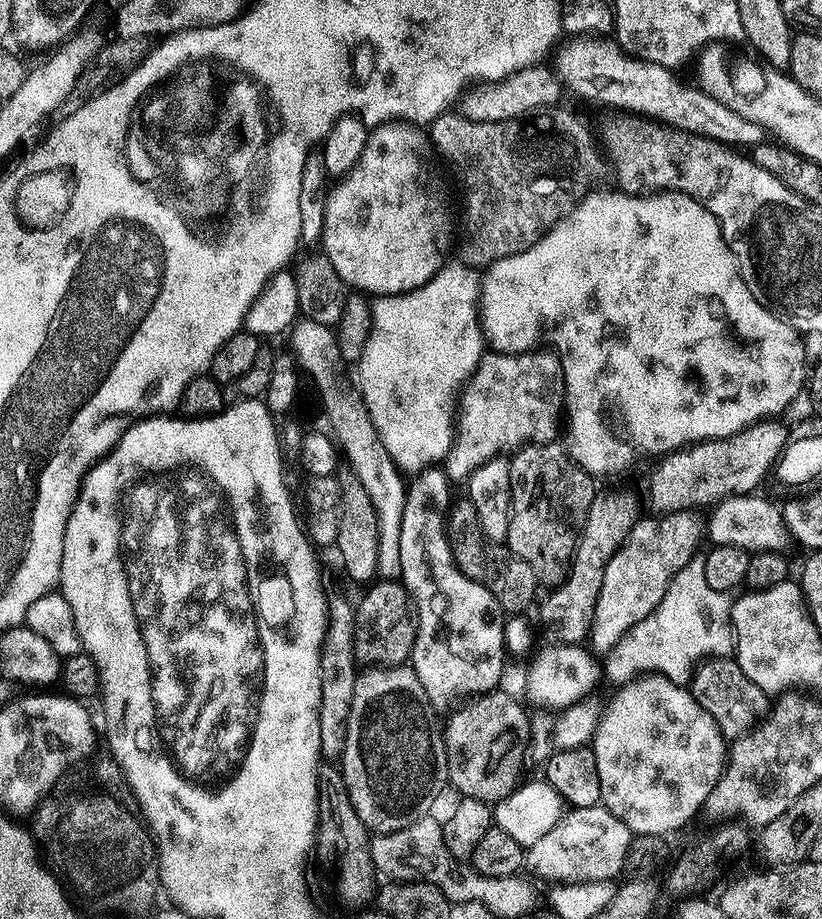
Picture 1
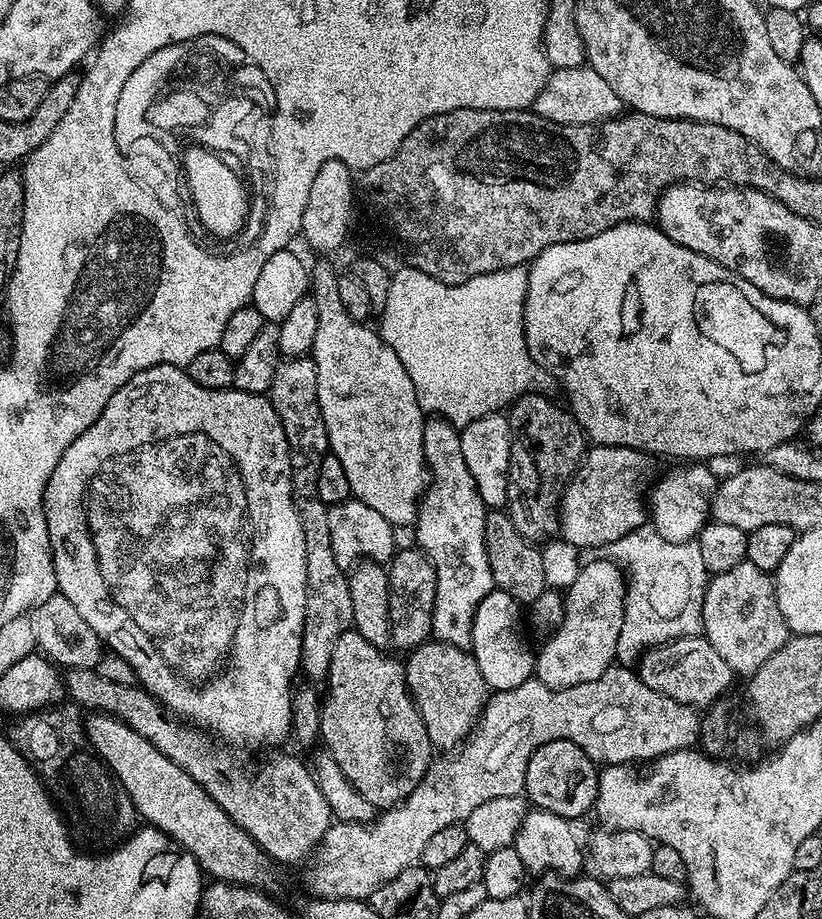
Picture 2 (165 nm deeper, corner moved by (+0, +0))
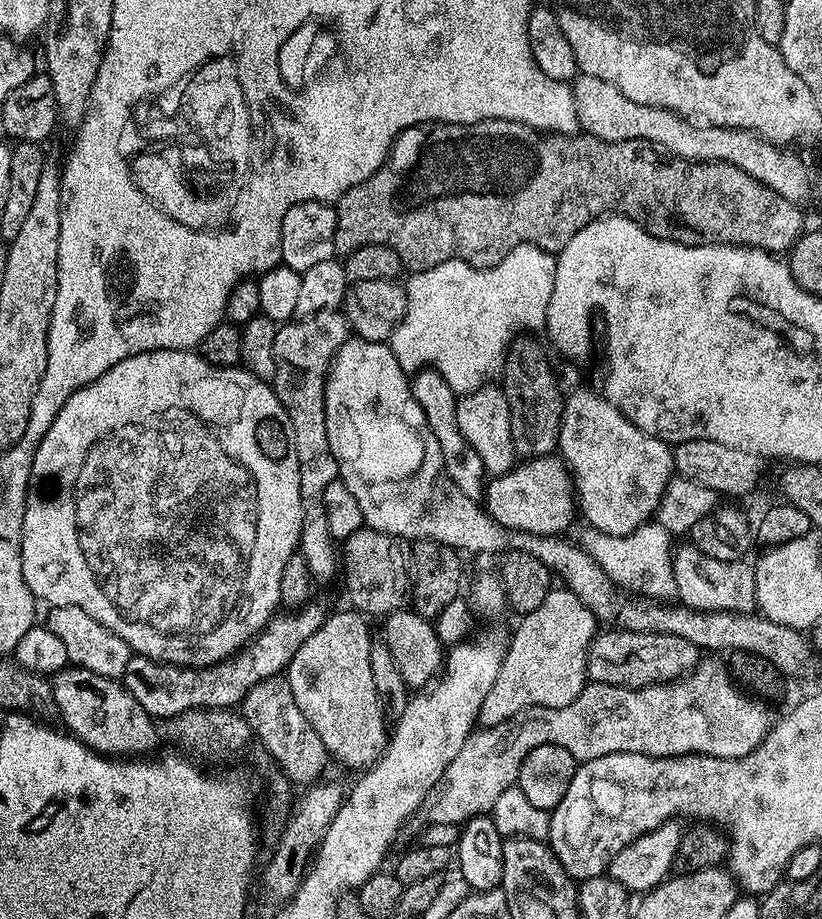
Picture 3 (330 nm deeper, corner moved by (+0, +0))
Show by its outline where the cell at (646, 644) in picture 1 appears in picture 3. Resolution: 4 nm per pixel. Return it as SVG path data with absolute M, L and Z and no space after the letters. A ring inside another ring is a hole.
M655 522L641 524L638 530L625 536L611 536L595 530L588 530L585 533L584 540L582 539L584 551L593 556L617 588L628 594L661 602L671 601L676 596L676 583L672 569L674 536L661 524Z

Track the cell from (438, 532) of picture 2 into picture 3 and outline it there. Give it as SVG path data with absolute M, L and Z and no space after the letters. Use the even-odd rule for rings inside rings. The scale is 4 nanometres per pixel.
M425 366L411 377L412 397L422 406L422 414L426 414L426 422L430 422L430 430L434 430L434 438L438 438L438 446L442 450L442 462L446 474L470 499L479 501L486 491L486 473L482 466L482 458L478 458L474 446L466 438L462 438L462 430L458 430L458 414L456 401L458 394L438 374L435 368Z

